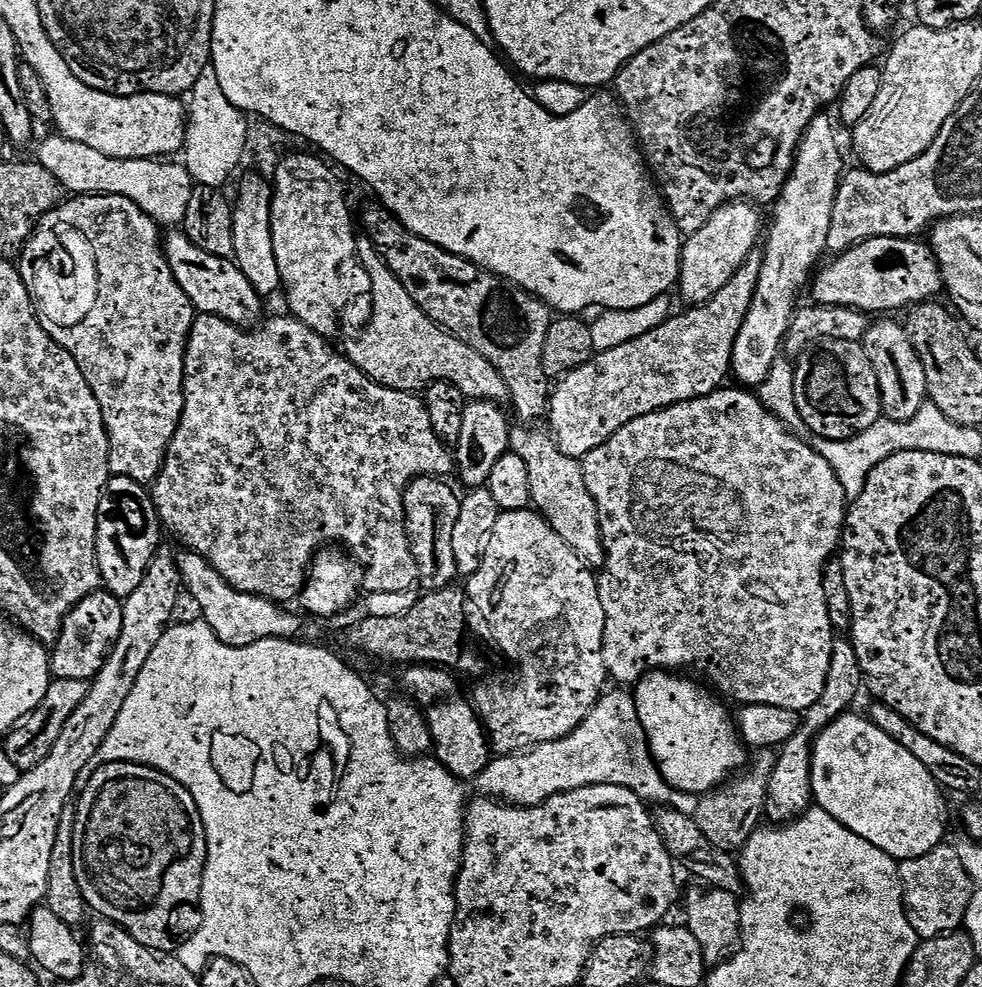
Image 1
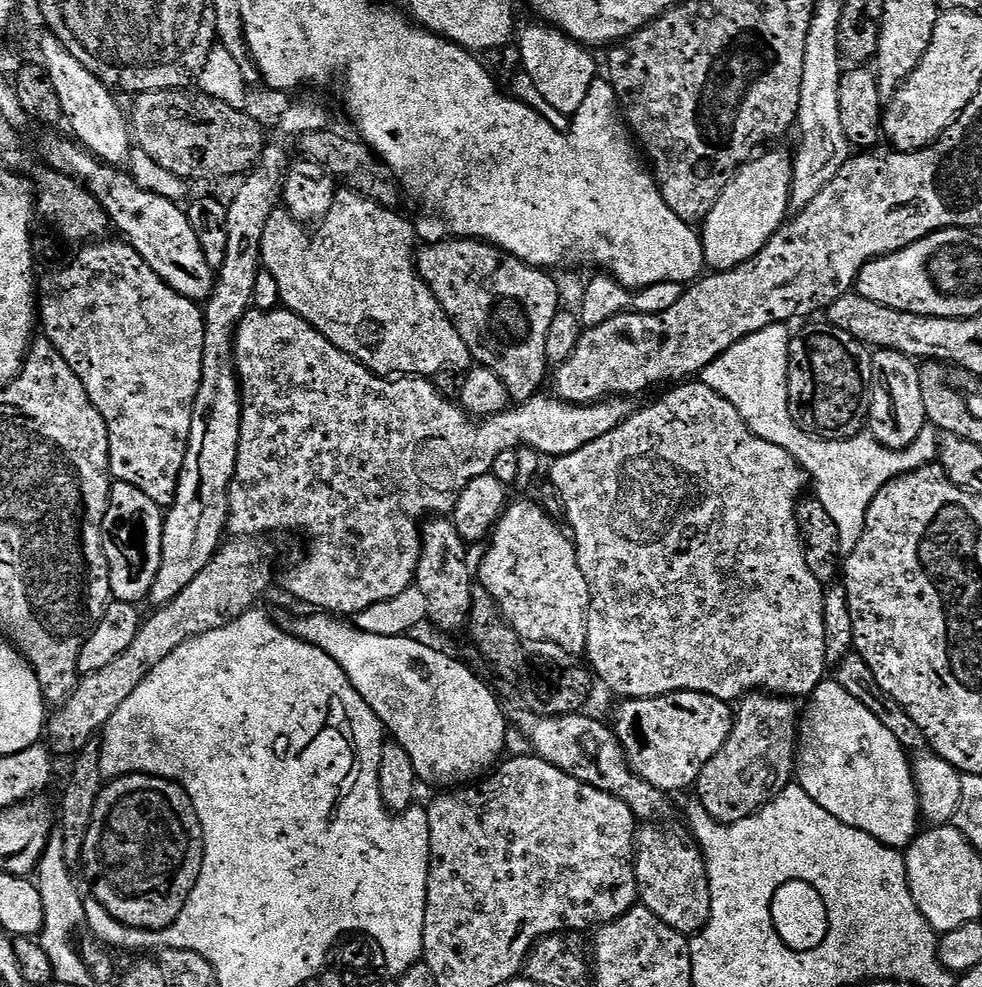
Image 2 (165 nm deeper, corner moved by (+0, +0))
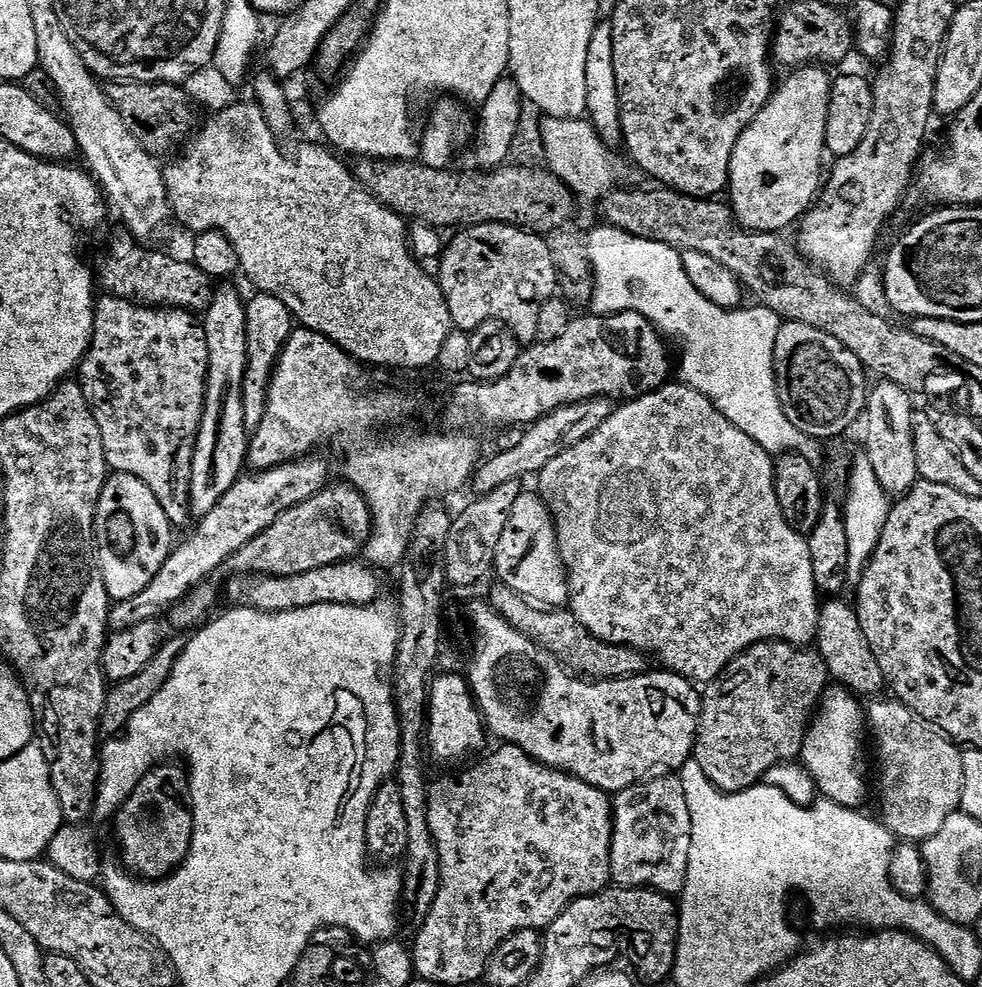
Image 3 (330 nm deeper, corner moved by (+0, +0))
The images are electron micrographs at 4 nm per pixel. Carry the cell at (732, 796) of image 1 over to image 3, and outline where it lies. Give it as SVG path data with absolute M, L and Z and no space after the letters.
M783 642L756 644L748 649L736 659L735 667L707 685L703 693L700 732L696 735L694 753L698 766L702 766L702 774L706 774L706 778L710 778L710 782L720 792L745 792L761 783L770 769L795 761L804 745L808 726L829 687L826 662L815 650Z

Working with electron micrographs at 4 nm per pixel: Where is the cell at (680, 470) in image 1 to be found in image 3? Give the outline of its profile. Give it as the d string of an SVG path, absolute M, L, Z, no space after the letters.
M669 382L657 392L621 403L590 438L578 442L578 446L570 446L570 450L558 454L554 462L546 462L538 474L538 494L552 515L558 550L568 571L568 604L578 622L607 644L620 644L652 658L657 656L667 671L685 676L700 686L719 680L730 666L735 665L739 656L756 644L811 645L816 639L822 600L814 582L808 541L792 529L784 517L784 508L778 506L778 494L774 490L775 473L770 453L758 446L750 434L731 424L697 388L690 388L683 382Z

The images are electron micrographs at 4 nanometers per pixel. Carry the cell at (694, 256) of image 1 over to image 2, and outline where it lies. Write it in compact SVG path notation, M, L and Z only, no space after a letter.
M764 150L755 158L743 164L732 176L732 180L722 190L722 194L712 204L708 217L702 222L704 241L704 263L712 272L725 272L745 264L754 254L758 254L770 242L770 238L785 223L790 212L792 198L792 161L793 157L784 152Z

